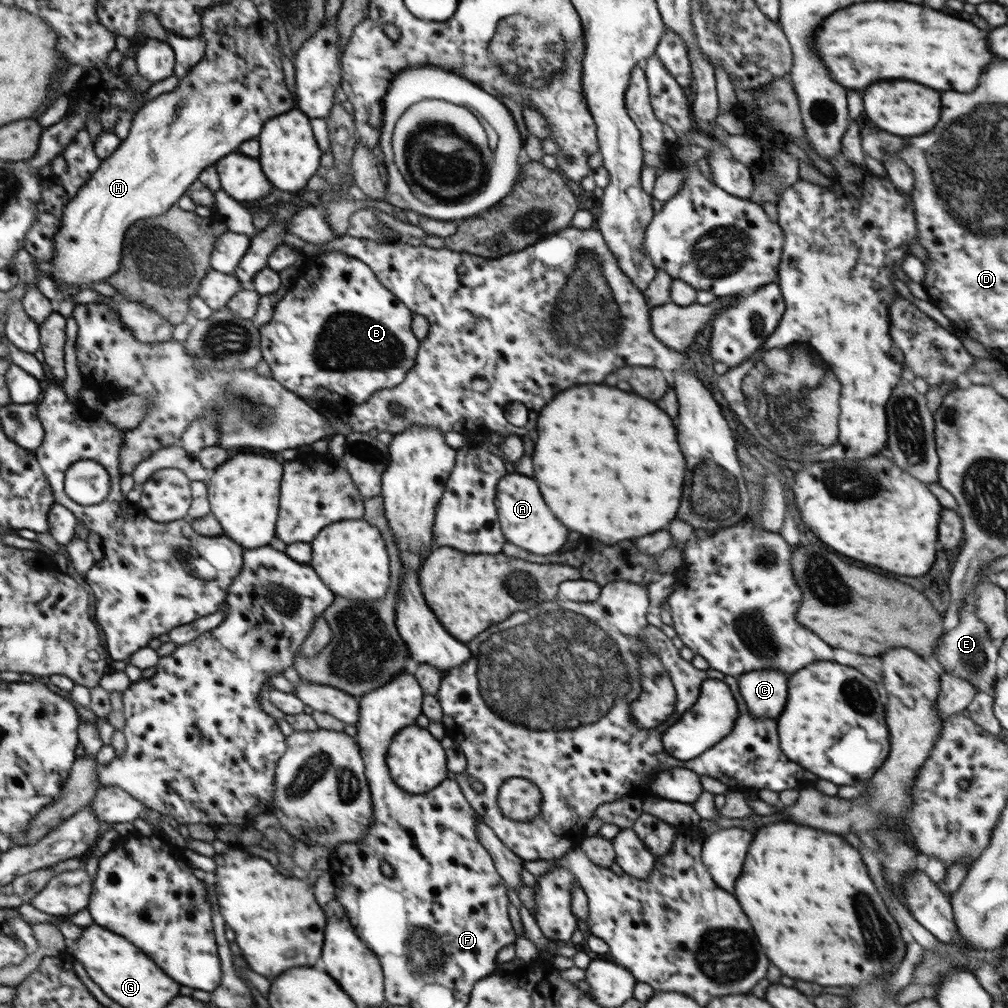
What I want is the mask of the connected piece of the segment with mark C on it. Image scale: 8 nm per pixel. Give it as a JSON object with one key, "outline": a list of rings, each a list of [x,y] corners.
{"outline":[[[753,670],[737,677],[741,700],[756,716],[776,718],[786,706],[788,678],[776,670]]]}

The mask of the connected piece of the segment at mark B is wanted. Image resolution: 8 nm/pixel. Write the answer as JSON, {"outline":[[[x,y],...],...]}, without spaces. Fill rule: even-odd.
{"outline":[[[324,252],[314,258],[314,266],[276,302],[270,322],[259,327],[261,354],[271,368],[272,378],[304,400],[322,396],[322,400],[334,402],[334,392],[338,392],[338,402],[346,394],[348,402],[363,404],[376,392],[394,389],[416,365],[421,342],[412,332],[412,309],[380,283],[367,264],[348,253]]]}

